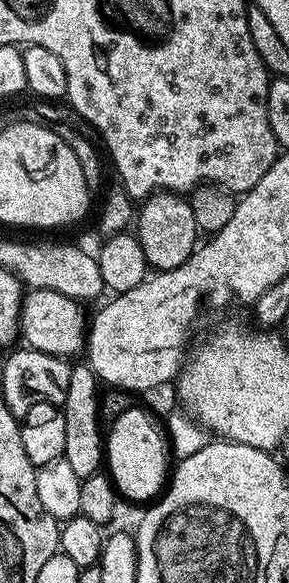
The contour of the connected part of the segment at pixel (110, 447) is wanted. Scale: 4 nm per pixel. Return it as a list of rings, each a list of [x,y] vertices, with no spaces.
[[[132,408],[129,412],[121,412],[108,430],[111,431],[105,434],[105,466],[116,491],[142,504],[158,499],[169,478],[169,450],[160,427],[159,430],[155,427],[154,420],[145,411]]]

